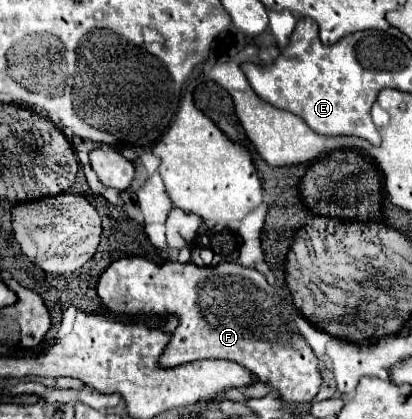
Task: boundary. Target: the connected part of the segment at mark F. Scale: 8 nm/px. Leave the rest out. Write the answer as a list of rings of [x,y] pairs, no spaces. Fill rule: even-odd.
[[[123,257],[113,261],[99,277],[97,293],[103,305],[119,315],[177,315],[179,327],[171,335],[165,351],[159,357],[159,365],[163,369],[177,367],[197,359],[229,359],[251,371],[257,381],[271,385],[281,401],[293,403],[309,403],[315,399],[321,387],[321,369],[319,361],[299,333],[291,313],[283,305],[279,293],[267,279],[251,267],[243,267],[235,261],[223,261],[219,265],[199,267],[195,263],[153,263],[145,257]]]

